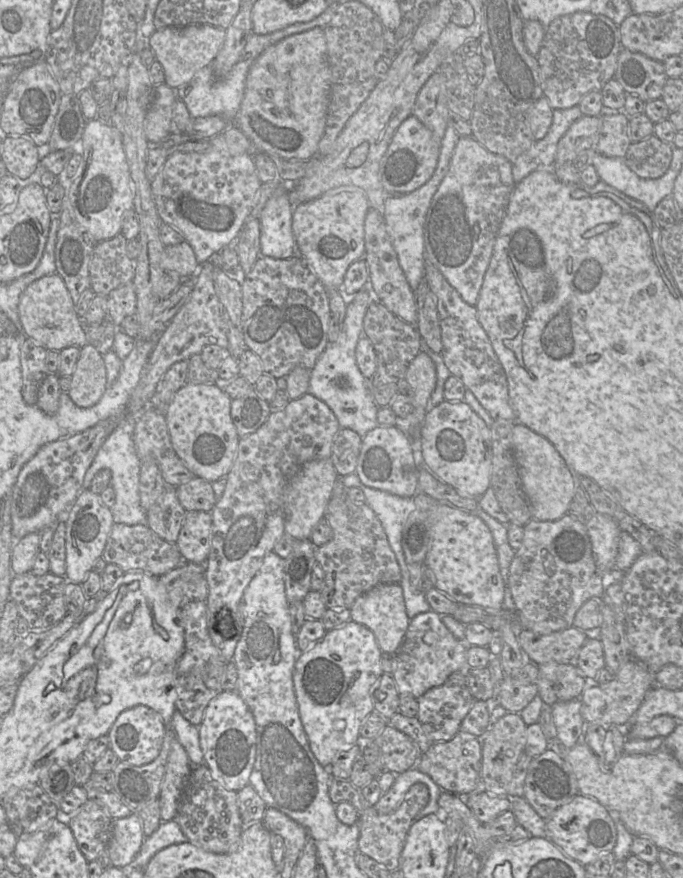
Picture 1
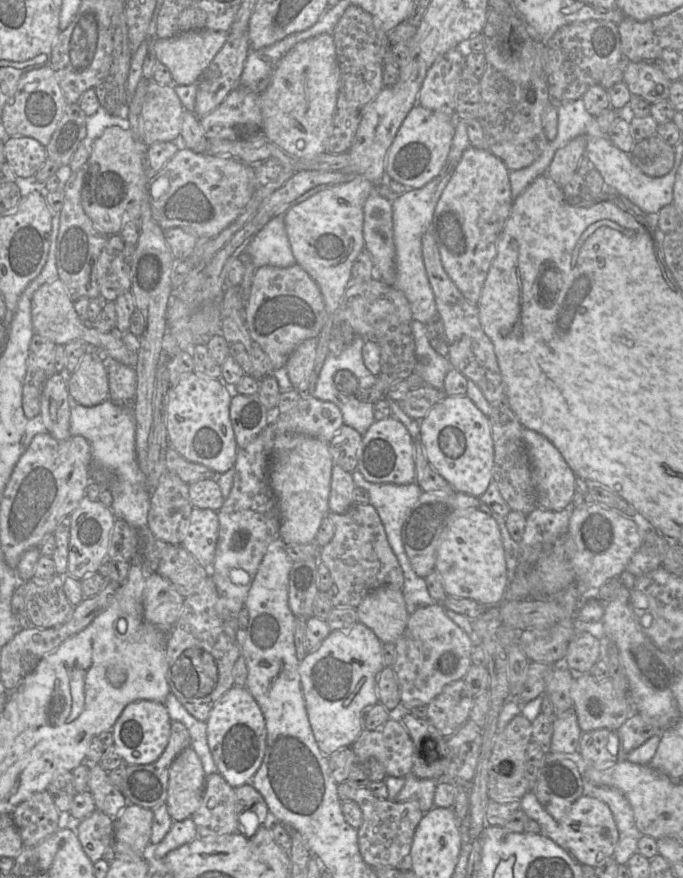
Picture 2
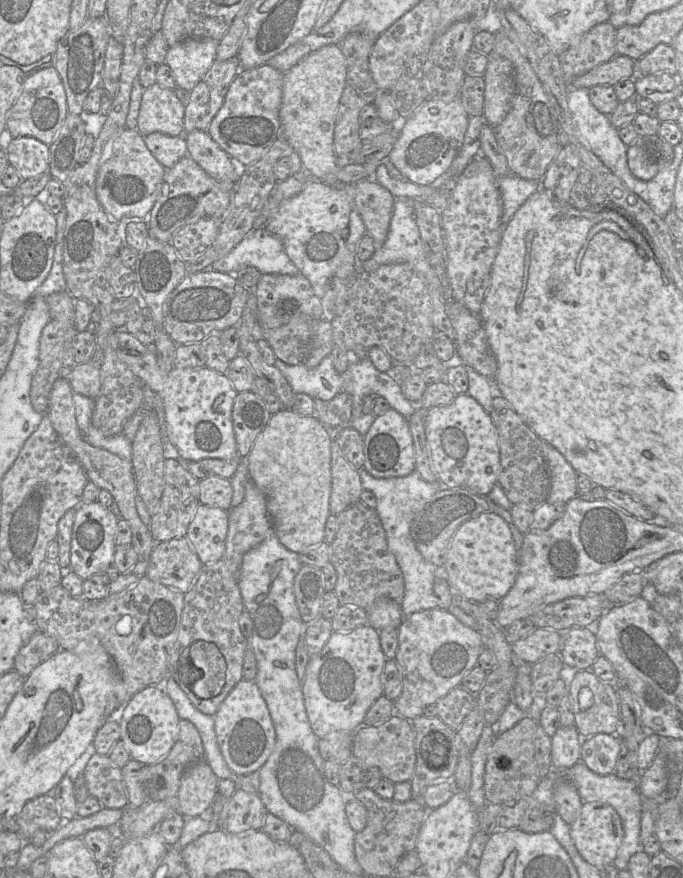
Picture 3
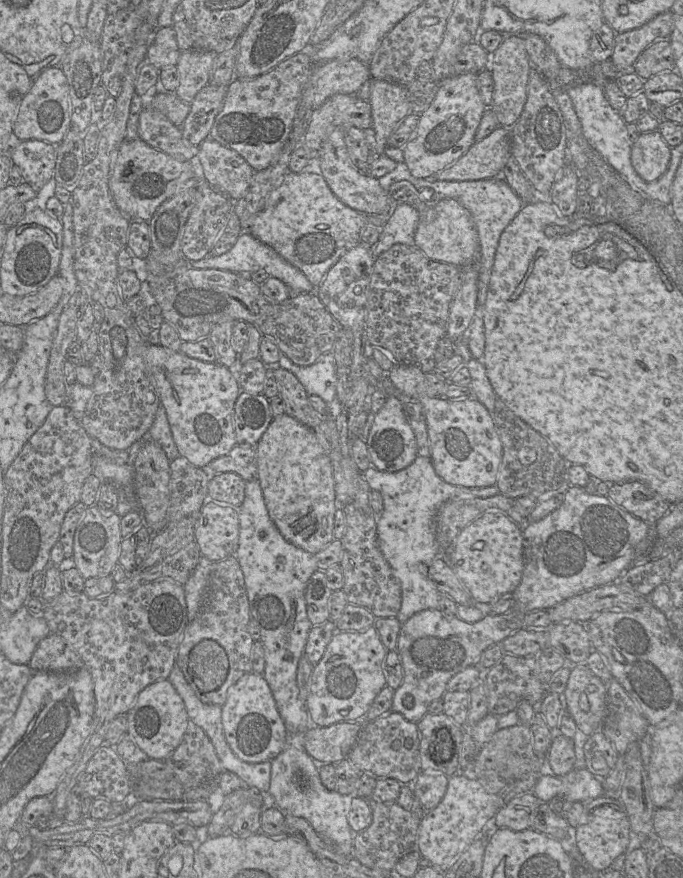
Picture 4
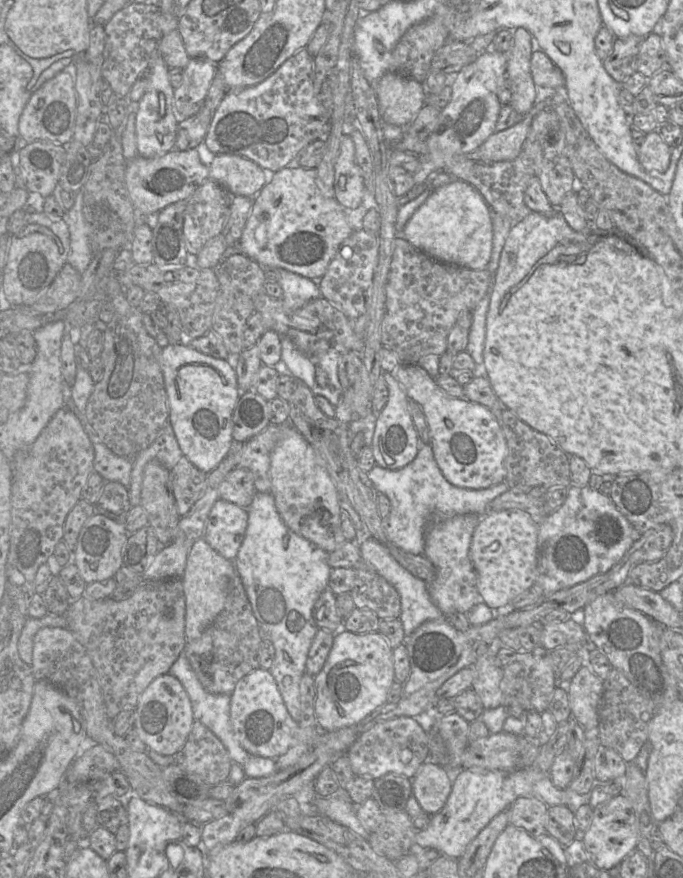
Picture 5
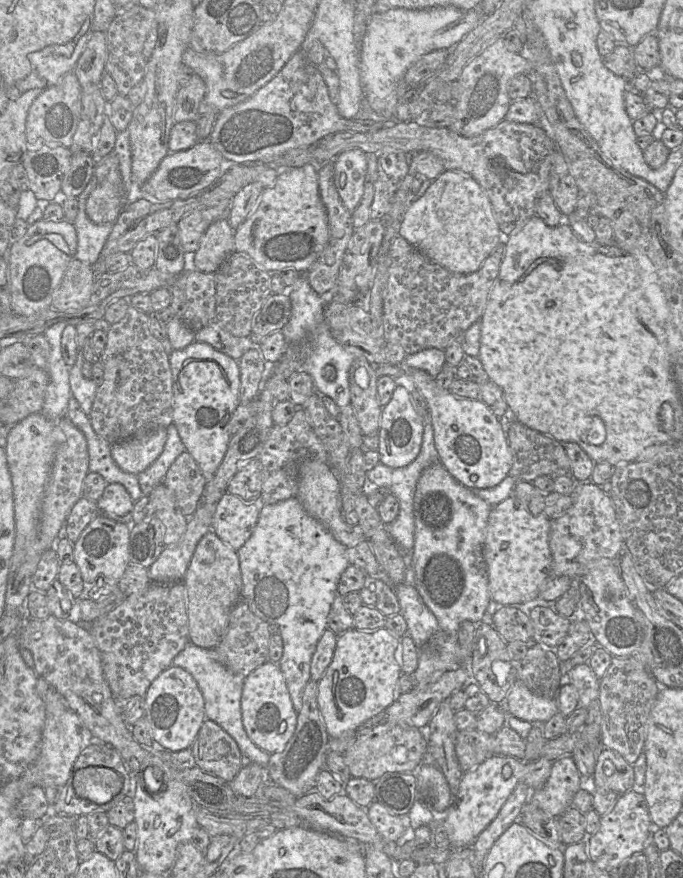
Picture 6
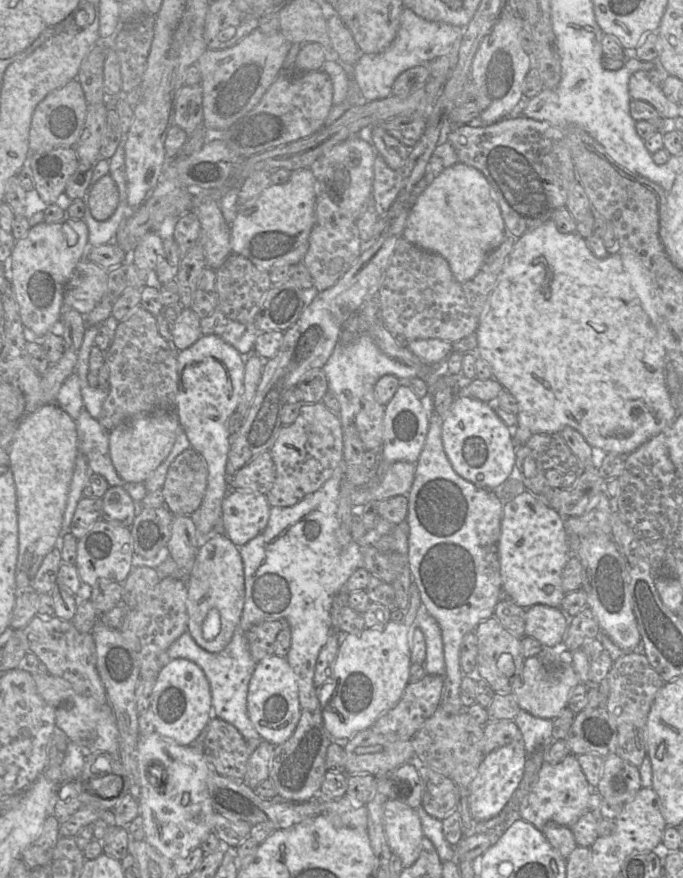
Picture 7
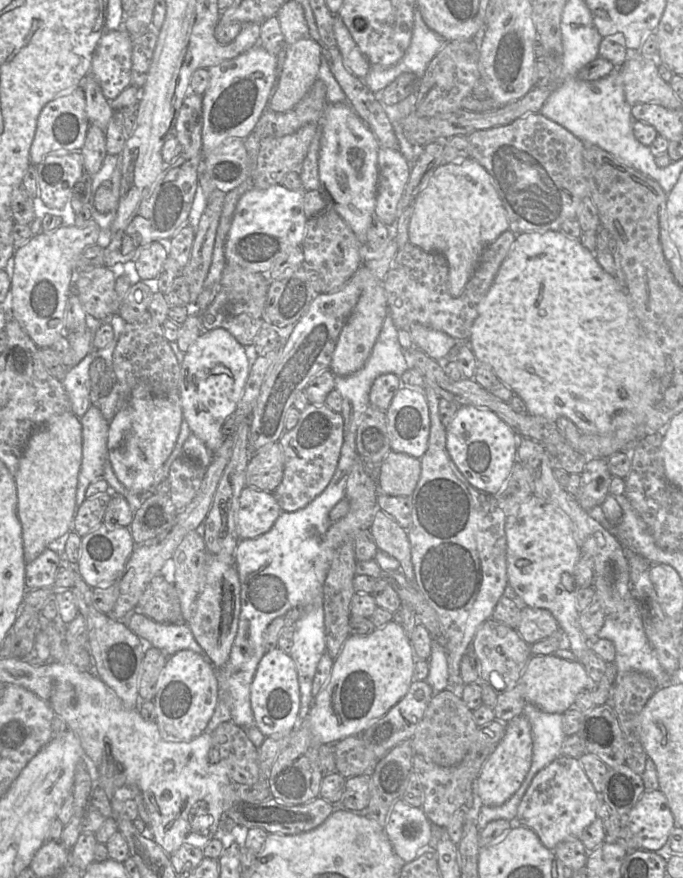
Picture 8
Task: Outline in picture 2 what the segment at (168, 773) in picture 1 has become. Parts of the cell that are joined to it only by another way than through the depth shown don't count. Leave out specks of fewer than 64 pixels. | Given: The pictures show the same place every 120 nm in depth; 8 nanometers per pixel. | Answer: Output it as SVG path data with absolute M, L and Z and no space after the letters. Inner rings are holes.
M191 747L183 749L169 769L166 806L174 821L192 816L201 803L206 774L201 760Z

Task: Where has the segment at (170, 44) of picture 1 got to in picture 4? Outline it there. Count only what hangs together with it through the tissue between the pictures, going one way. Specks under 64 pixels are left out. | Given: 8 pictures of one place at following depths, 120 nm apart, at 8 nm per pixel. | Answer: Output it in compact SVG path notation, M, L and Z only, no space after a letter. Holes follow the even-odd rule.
M189 50L182 51L176 67L179 71L180 80L179 85L174 91L175 95L184 101L185 103L190 104L196 94L211 80L211 73L213 70L214 60L218 54L214 52L207 52L201 50Z

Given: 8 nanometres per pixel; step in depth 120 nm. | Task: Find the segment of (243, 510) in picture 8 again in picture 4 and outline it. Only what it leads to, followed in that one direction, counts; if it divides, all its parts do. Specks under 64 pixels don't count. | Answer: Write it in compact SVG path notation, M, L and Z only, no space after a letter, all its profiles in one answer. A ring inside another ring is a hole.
M206 500L197 514L194 536L201 555L210 561L235 555L239 542L237 508Z

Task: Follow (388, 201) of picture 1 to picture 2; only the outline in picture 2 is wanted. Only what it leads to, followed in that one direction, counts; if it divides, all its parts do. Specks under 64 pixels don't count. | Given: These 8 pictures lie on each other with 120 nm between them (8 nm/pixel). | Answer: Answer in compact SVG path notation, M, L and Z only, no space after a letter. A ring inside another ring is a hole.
M467 120L455 122L455 133L451 148L440 173L425 186L403 193L392 201L393 233L396 249L396 282L394 286L407 297L413 318L424 324L427 324L439 313L422 257L422 236L426 230L431 229L438 200L460 162L462 154L471 146L466 125Z

